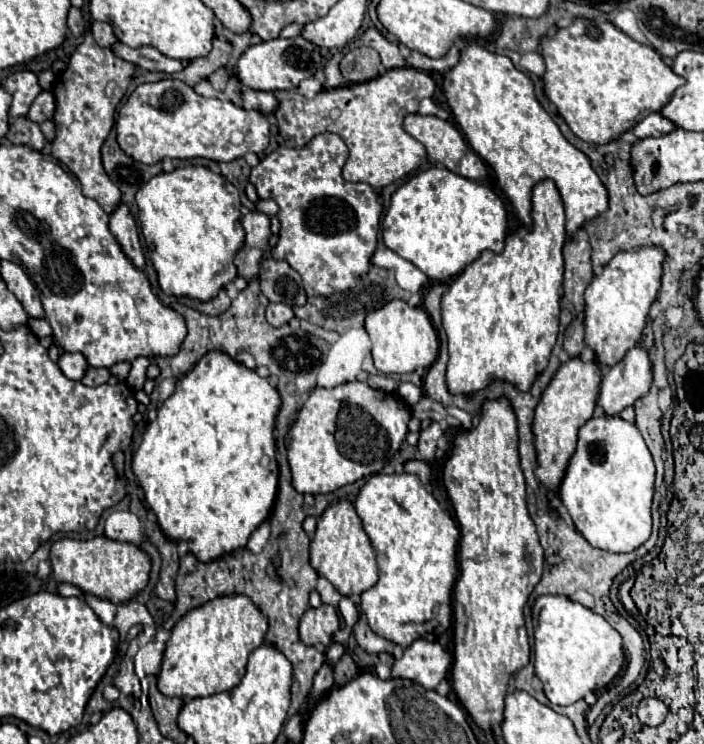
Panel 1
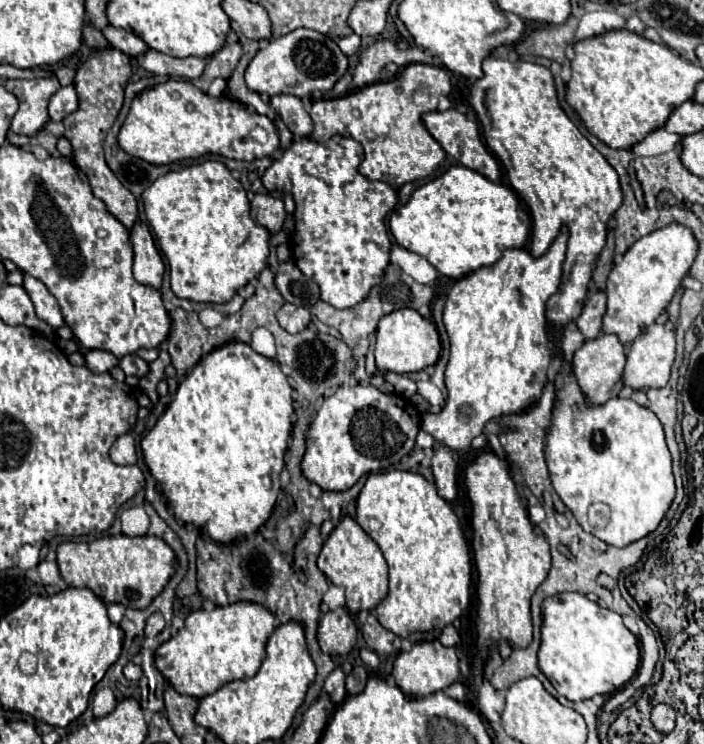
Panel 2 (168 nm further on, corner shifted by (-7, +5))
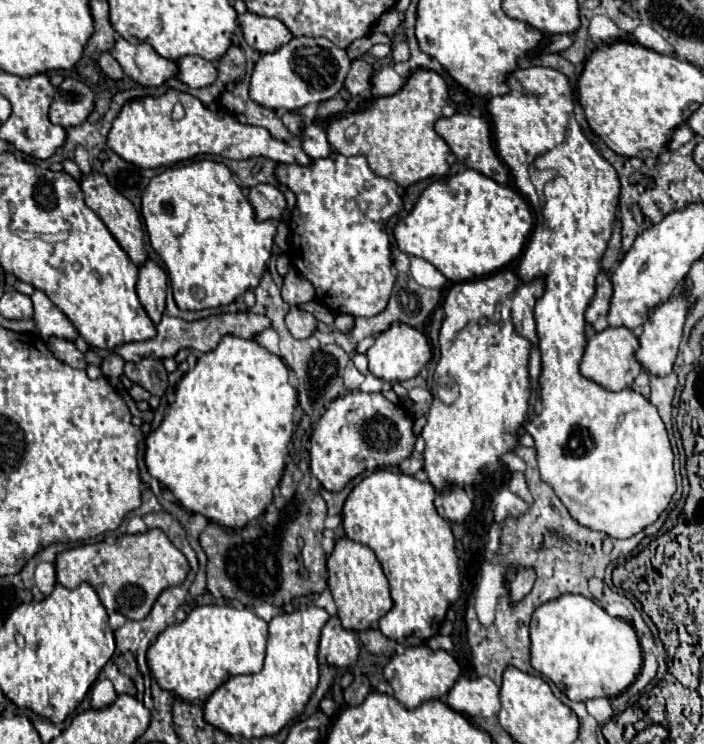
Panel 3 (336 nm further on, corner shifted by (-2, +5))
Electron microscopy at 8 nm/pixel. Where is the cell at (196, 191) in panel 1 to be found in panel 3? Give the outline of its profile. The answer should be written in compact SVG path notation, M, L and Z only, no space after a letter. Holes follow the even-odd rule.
M201 161L201 163L171 167L149 181L141 199L143 199L141 213L145 219L145 229L151 239L151 247L167 267L167 275L173 287L173 297L179 309L197 311L207 307L229 305L247 289L257 287L265 271L265 263L271 257L275 223L255 221L253 207L249 205L247 197L243 197L241 187L235 183L231 171L223 163Z

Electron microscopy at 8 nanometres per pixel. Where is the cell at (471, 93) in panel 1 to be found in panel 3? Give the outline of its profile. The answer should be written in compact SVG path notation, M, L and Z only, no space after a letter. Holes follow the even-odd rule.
M529 67L529 69L515 69L505 77L505 83L509 87L507 95L499 95L499 97L491 97L487 103L487 111L491 115L493 127L495 127L495 145L497 145L497 153L499 157L513 157L513 149L521 149L521 153L525 153L525 161L529 161L529 167L551 167L557 175L547 181L545 185L545 201L541 203L541 213L539 219L535 221L535 229L529 237L529 243L519 259L519 269L517 275L523 281L531 281L533 277L543 275L545 277L545 293L541 299L537 299L535 305L535 323L537 323L537 337L539 337L539 351L541 351L541 377L539 377L539 385L541 385L541 399L543 399L543 409L537 417L533 417L523 429L535 439L535 449L537 449L537 461L539 461L539 471L541 471L541 479L555 491L555 495L561 499L561 503L567 507L567 511L571 513L571 517L581 523L587 529L593 531L603 531L609 537L615 539L629 539L633 535L637 535L639 531L643 531L645 527L653 525L659 515L665 511L665 507L669 505L673 493L675 493L675 473L673 473L673 451L669 445L669 437L665 431L665 425L657 413L657 409L639 393L631 391L631 389L623 389L617 393L611 393L603 387L599 387L597 383L581 377L579 373L579 361L583 355L583 347L585 347L585 309L591 303L591 297L595 293L595 277L599 273L599 261L605 253L607 241L611 237L611 229L613 229L613 221L615 221L615 211L619 205L619 177L617 171L613 169L613 165L609 161L605 161L595 147L585 139L577 119L575 119L575 111L573 111L573 97L569 91L569 81L563 73L549 69L549 67Z

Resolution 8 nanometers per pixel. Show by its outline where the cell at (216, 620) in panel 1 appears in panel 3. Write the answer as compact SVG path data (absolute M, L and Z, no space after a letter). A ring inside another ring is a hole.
M228 604L195 607L183 623L167 627L147 649L147 665L151 669L151 681L154 678L161 689L181 695L183 701L203 703L229 677L259 673L265 659L265 643L267 643L267 623L261 617L257 617L249 607L235 609Z

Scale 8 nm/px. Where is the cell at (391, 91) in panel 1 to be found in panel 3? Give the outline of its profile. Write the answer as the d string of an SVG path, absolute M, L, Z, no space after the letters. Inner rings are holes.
M415 69L409 77L407 83L401 87L401 91L397 91L395 95L389 97L377 97L369 103L365 103L361 109L349 113L349 115L339 115L339 117L331 117L327 121L327 141L329 145L341 153L341 155L365 155L369 161L369 169L385 179L395 181L401 187L413 185L421 179L429 179L429 177L441 177L449 171L449 147L447 143L435 133L433 123L441 117L441 107L445 105L445 101L449 99L449 91L447 91L447 83L445 79L429 69Z

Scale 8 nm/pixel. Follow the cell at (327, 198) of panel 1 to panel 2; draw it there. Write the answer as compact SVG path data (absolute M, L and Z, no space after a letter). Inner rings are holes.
M332 137L326 143L312 139L294 141L280 159L276 159L262 177L268 191L288 191L296 201L296 231L292 237L292 259L298 269L320 287L320 299L338 309L348 309L362 303L370 289L382 281L384 269L390 263L390 237L386 229L386 215L396 207L396 191L382 181L370 181L358 173L364 149L358 141L348 137Z

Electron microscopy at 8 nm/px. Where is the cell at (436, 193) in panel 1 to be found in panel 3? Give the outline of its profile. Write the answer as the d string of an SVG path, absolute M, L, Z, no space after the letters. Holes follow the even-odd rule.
M465 169L453 177L433 181L411 213L393 227L393 235L403 253L429 261L449 281L461 283L511 265L523 253L531 229L533 213L515 189Z

